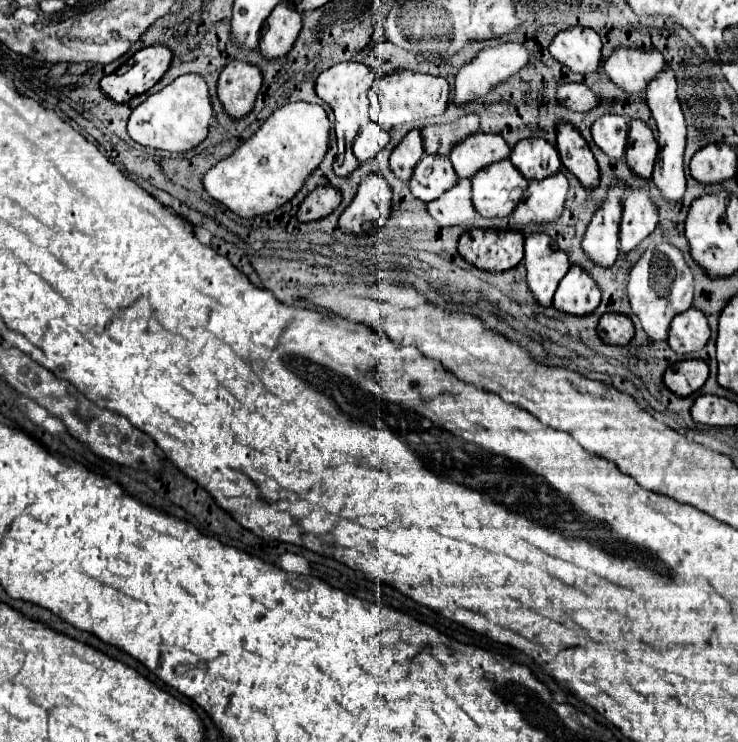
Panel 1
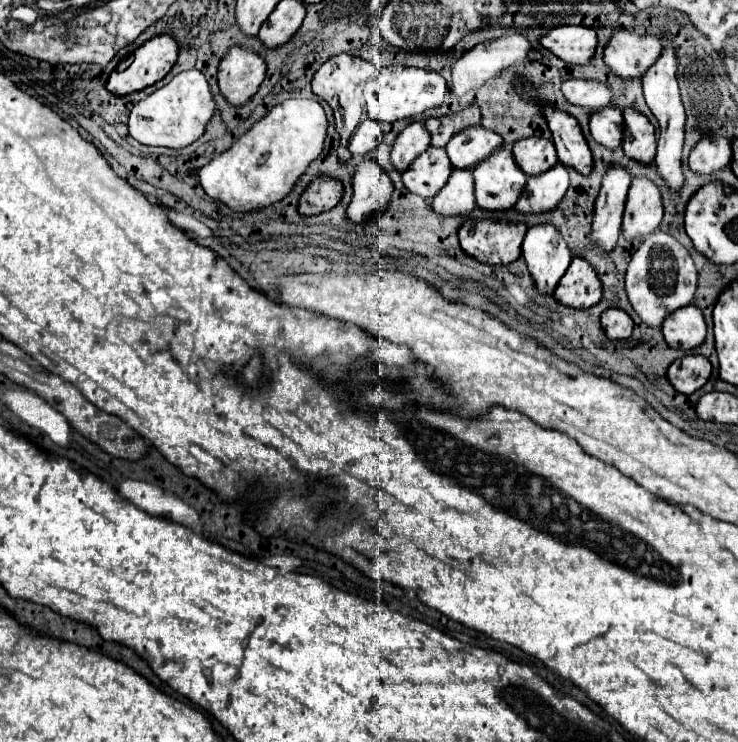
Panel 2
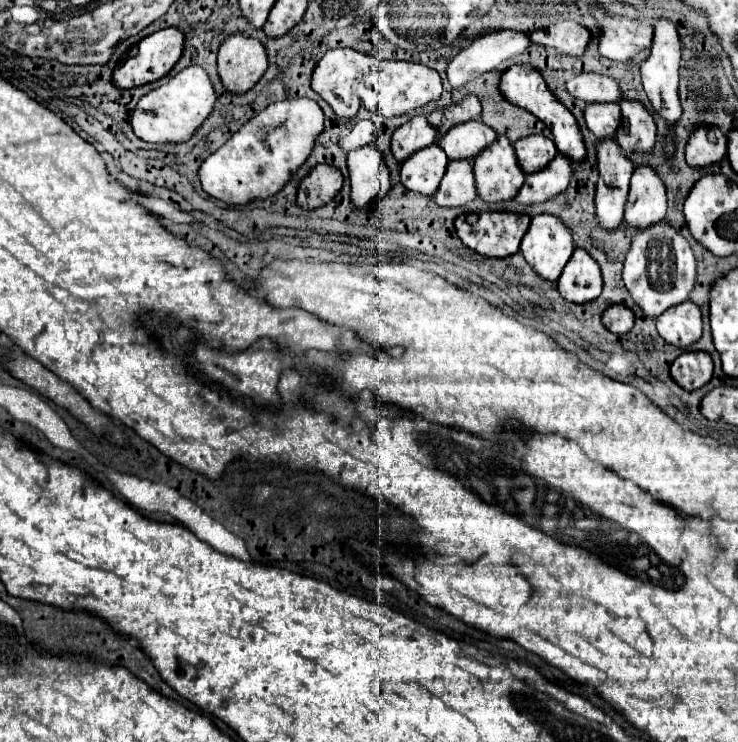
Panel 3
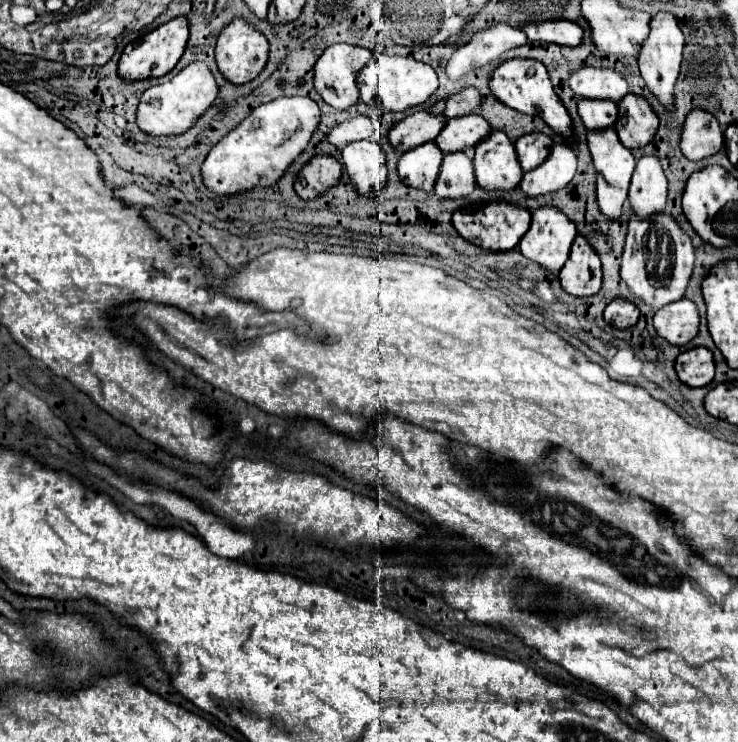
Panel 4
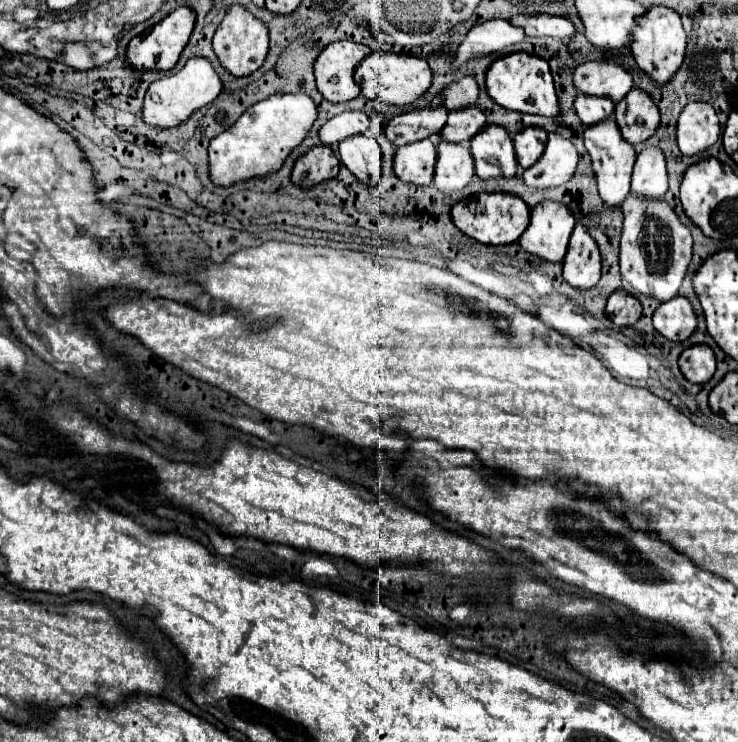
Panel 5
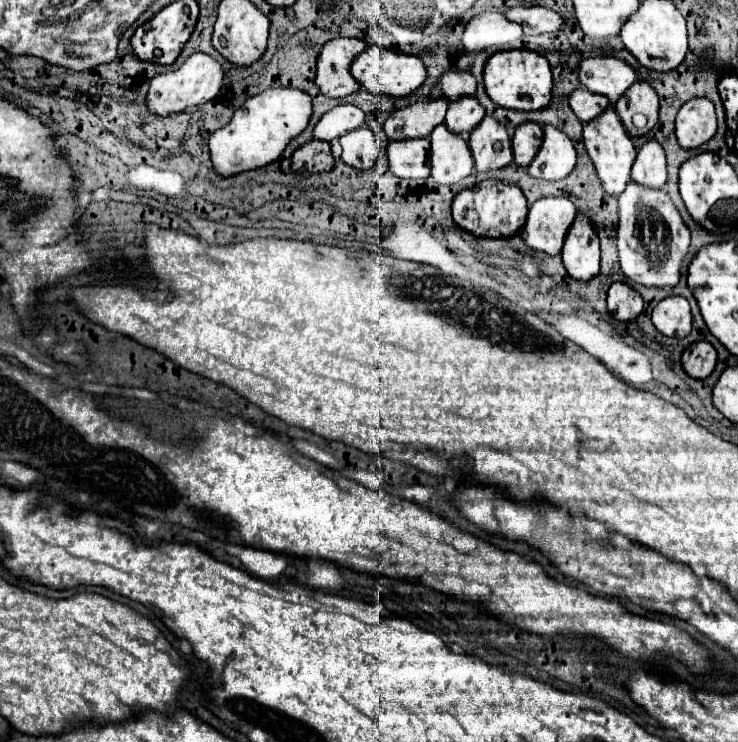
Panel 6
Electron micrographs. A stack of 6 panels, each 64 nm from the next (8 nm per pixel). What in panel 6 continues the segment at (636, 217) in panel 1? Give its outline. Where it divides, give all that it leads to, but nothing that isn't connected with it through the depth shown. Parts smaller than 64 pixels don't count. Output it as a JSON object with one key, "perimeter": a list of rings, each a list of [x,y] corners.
{"perimeter":[[[648,140],[638,148],[632,166],[632,180],[648,188],[664,188],[666,184],[666,156],[656,140]]]}

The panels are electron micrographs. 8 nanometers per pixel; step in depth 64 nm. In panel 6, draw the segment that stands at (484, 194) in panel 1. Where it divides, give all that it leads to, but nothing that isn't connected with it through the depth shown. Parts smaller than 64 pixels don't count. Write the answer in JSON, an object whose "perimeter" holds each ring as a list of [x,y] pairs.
{"perimeter":[[[484,116],[484,120],[470,132],[468,142],[478,172],[502,168],[512,162],[512,144],[506,126],[492,116]]]}

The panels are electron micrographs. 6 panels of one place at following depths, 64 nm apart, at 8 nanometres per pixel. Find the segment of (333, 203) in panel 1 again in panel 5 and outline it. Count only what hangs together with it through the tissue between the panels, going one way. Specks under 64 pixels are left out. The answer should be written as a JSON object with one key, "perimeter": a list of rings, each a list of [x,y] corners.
{"perimeter":[[[314,146],[306,154],[302,154],[292,170],[292,182],[308,188],[322,180],[334,178],[338,174],[340,160],[332,154],[330,146]]]}

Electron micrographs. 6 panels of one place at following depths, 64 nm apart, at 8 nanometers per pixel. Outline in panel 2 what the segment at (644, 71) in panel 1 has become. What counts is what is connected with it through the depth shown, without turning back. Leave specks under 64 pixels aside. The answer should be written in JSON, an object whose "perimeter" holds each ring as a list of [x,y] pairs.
{"perimeter":[[[616,32],[612,34],[606,50],[604,50],[604,62],[622,78],[640,78],[644,74],[644,70],[648,70],[648,66],[652,66],[652,62],[656,62],[656,58],[660,56],[662,44],[656,36],[652,34],[624,34],[624,32]]]}

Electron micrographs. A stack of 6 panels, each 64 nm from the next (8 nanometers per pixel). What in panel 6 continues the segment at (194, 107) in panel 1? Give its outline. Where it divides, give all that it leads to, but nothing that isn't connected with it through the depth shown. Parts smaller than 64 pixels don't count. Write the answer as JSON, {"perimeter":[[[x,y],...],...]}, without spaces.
{"perimeter":[[[194,52],[186,58],[186,62],[176,72],[164,72],[152,78],[148,92],[148,108],[158,116],[168,116],[172,112],[184,112],[186,108],[194,108],[218,96],[224,84],[224,70],[210,54]]]}

